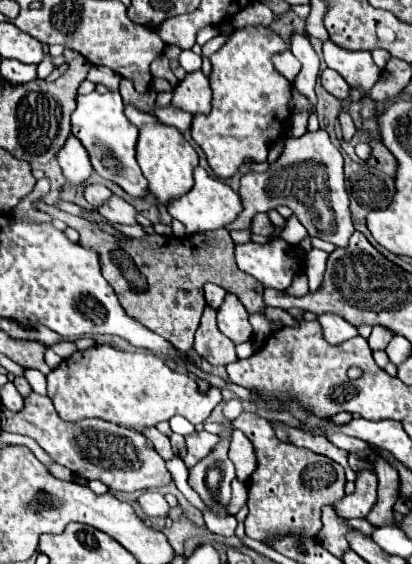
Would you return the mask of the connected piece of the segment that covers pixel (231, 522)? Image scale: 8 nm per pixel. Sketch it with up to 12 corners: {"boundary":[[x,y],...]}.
{"boundary":[[204,513],[206,529],[230,537],[236,529],[236,517]]}

